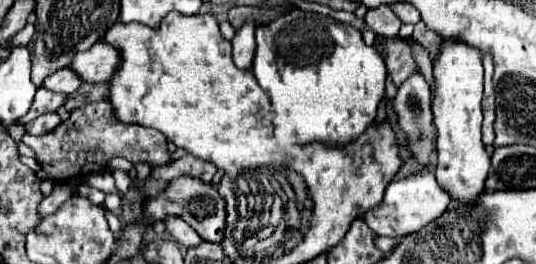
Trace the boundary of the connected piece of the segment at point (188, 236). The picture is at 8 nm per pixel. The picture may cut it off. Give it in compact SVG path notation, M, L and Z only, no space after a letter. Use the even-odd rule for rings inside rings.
M172 216L172 218L166 218L164 224L166 224L166 232L168 232L176 242L180 242L180 244L184 244L184 246L188 246L188 248L202 244L202 238L200 238L182 218Z

